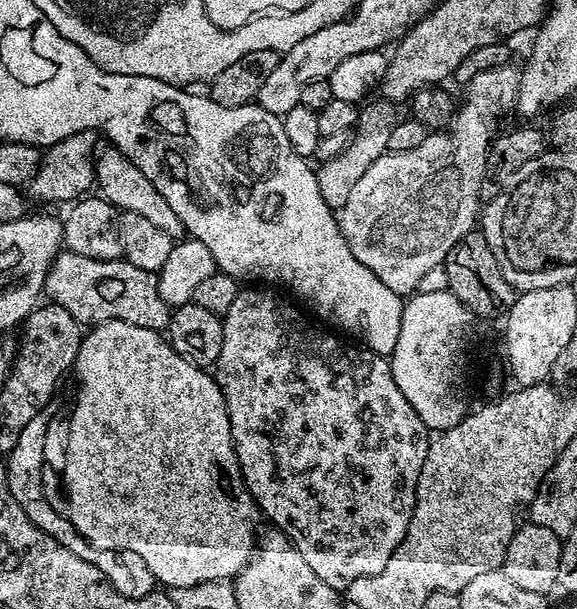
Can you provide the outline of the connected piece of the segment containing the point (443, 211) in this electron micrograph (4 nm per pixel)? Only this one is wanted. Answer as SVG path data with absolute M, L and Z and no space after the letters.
M515 64L500 65L496 69L490 71L482 71L476 73L474 79L467 82L468 102L464 106L457 108L452 115L452 123L447 131L429 132L426 139L422 139L422 147L414 147L414 151L402 151L401 153L384 153L374 163L370 163L370 167L366 167L366 171L358 179L358 183L354 183L354 187L350 187L350 195L346 195L346 203L340 206L338 210L338 222L340 234L344 236L346 247L350 249L354 255L354 259L358 259L358 263L362 263L362 267L366 267L374 275L378 275L378 279L382 279L382 283L386 283L386 287L390 287L390 291L401 295L411 295L420 288L422 283L422 275L426 275L426 271L431 271L433 267L444 264L446 255L450 255L450 251L454 247L454 243L458 243L458 239L462 239L468 233L473 232L475 223L478 221L478 214L482 209L480 199L480 180L482 179L482 171L486 167L486 155L494 140L494 132L492 133L492 124L496 121L496 109L513 108L516 95L520 91L520 74L519 68L515 69Z

